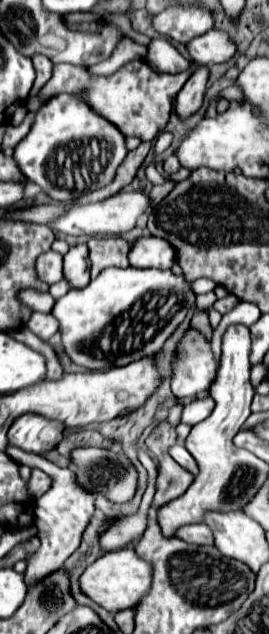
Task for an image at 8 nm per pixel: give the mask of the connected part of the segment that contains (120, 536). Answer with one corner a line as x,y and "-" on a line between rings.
139,453
138,459
148,472
148,486
137,513
133,517
120,517
101,536
101,549
113,551
142,535
147,526
147,515
155,494
156,464
147,453

